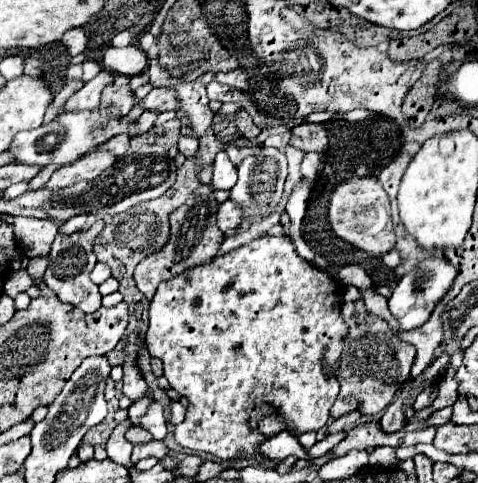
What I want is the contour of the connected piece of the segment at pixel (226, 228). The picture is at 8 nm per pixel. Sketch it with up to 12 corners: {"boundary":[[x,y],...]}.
{"boundary":[[227,200],[219,206],[217,224],[225,234],[241,224],[243,210]]}

